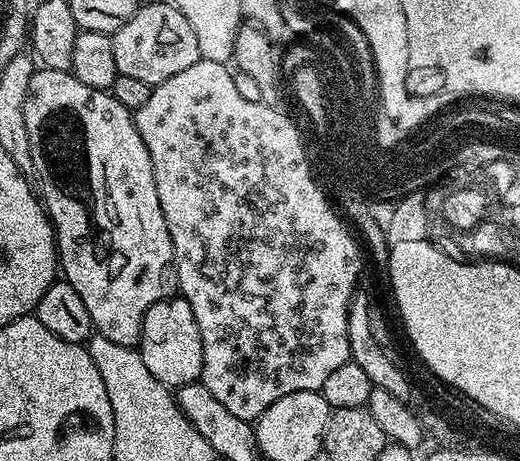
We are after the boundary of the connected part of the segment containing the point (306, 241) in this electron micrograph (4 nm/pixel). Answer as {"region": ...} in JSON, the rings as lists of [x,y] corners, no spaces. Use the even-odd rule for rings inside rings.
{"region":[[[201,58],[192,66],[188,66],[188,70],[184,70],[181,74],[175,74],[174,77],[168,78],[168,82],[160,82],[153,85],[150,90],[148,103],[140,106],[140,110],[133,112],[136,130],[140,130],[140,138],[144,138],[144,146],[148,146],[148,158],[152,158],[152,174],[156,178],[156,194],[160,194],[160,210],[164,210],[164,222],[168,222],[168,234],[172,238],[172,246],[174,247],[174,265],[178,271],[178,292],[186,299],[188,306],[192,306],[192,314],[196,314],[196,326],[200,326],[200,338],[202,339],[202,378],[200,383],[208,386],[208,390],[212,390],[212,395],[231,414],[236,414],[236,418],[244,418],[251,422],[257,421],[258,416],[264,414],[264,410],[268,410],[268,406],[272,406],[272,402],[276,402],[279,398],[284,398],[284,394],[319,391],[324,386],[324,381],[338,367],[344,366],[350,360],[350,343],[348,342],[350,300],[359,287],[358,275],[362,272],[362,252],[358,249],[357,242],[354,241],[354,238],[356,239],[355,233],[353,231],[350,233],[346,229],[346,226],[348,227],[347,221],[339,215],[335,205],[329,199],[326,200],[324,197],[319,196],[317,189],[314,188],[314,184],[310,183],[310,176],[307,175],[306,164],[302,158],[302,149],[298,144],[296,129],[289,125],[291,117],[283,112],[281,107],[269,108],[268,105],[262,102],[248,102],[248,98],[244,98],[236,91],[234,72],[227,65]]]}

